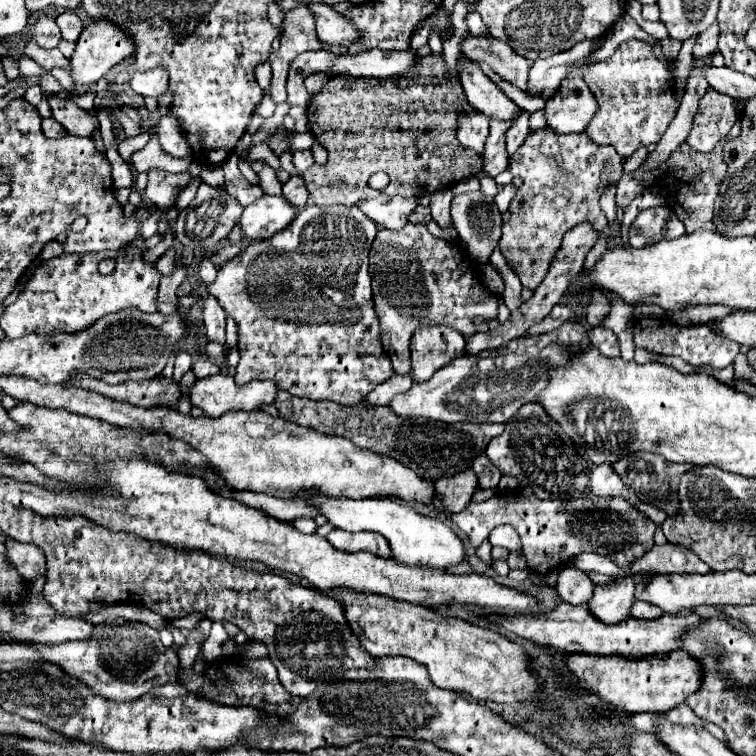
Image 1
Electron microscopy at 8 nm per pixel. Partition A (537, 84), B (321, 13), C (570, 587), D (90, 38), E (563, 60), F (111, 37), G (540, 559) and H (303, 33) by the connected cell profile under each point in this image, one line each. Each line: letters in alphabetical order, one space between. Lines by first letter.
A E
B
C
D F
G
H

